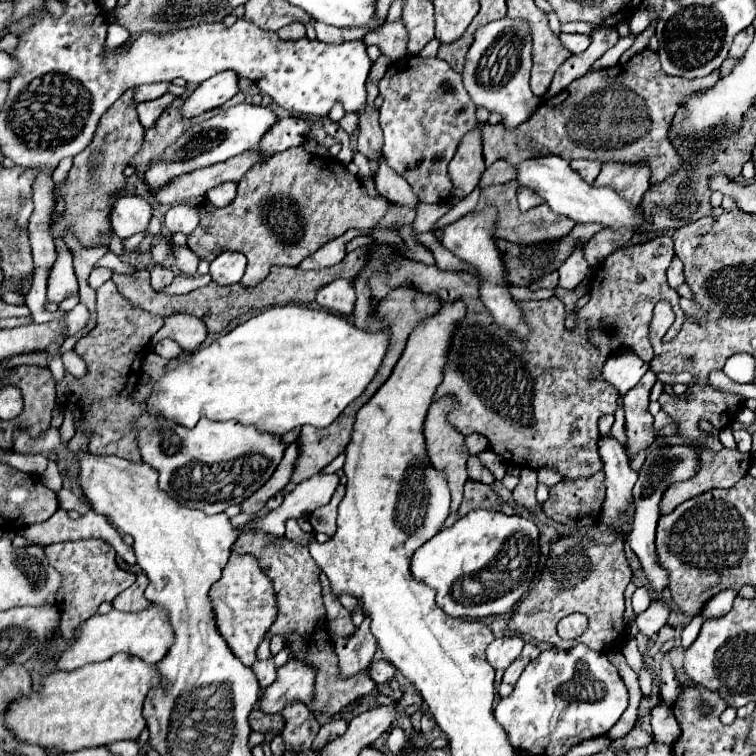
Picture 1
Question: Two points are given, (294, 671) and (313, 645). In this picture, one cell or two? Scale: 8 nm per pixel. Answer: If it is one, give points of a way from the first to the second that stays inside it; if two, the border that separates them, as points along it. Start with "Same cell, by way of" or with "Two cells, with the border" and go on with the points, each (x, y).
Two cells, with the border (292, 659), (308, 663), (310, 666), (312, 666), (316, 673), (313, 700), (310, 703), (307, 703), (307, 705)

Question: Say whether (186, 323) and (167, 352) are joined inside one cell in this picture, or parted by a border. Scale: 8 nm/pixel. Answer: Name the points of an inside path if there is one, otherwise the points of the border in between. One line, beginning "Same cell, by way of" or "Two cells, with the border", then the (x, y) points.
Two cells, with the border (154, 349), (155, 345), (158, 344), (158, 342), (161, 342), (163, 339), (169, 338), (175, 340), (185, 351)

